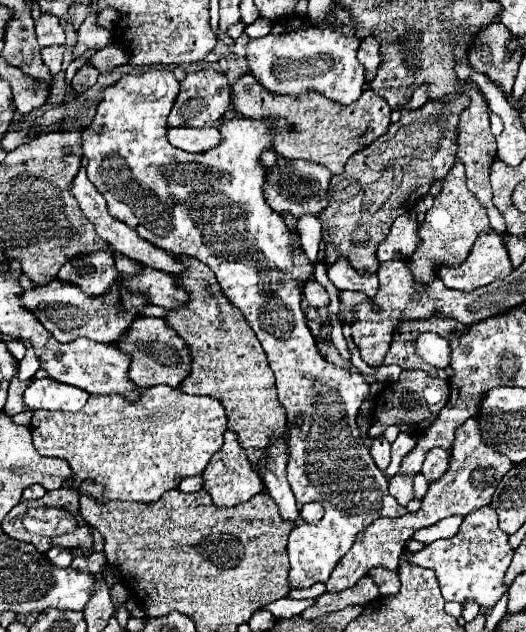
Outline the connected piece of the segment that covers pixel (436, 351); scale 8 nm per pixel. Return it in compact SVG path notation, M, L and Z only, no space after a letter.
M424 332L416 338L416 352L424 362L436 368L446 368L450 364L450 344L434 332Z

